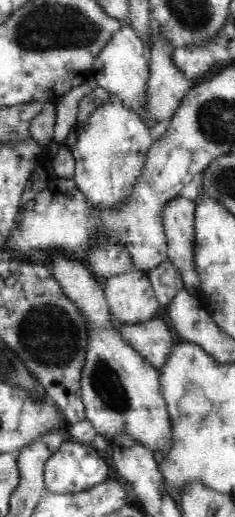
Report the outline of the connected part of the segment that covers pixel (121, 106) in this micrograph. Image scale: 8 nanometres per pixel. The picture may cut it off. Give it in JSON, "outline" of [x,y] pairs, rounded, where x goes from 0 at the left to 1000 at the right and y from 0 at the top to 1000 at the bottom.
{"outline":[[[464,186],[460,197],[396,213],[366,244],[332,259],[311,290],[319,333],[311,350],[396,402],[502,406],[536,383],[570,371],[587,342],[604,338],[638,282],[660,273],[634,248],[549,205],[498,186]]]}

